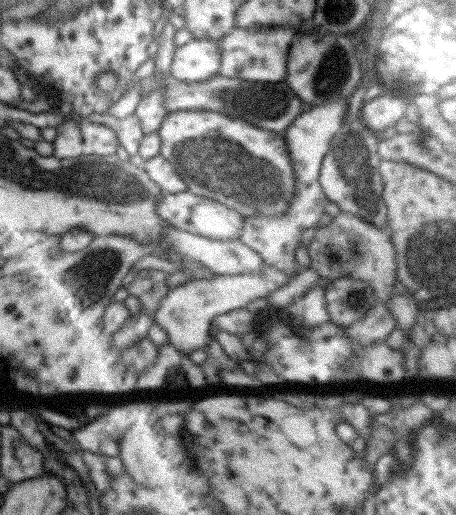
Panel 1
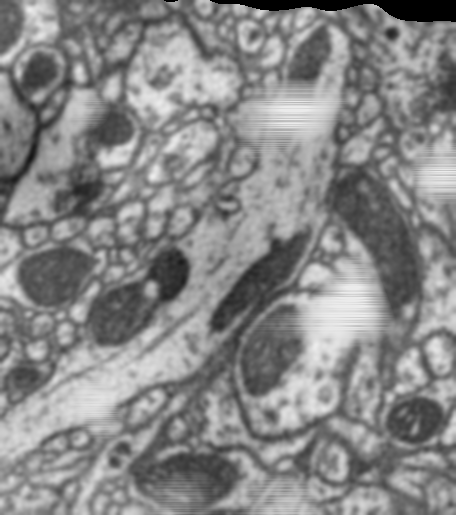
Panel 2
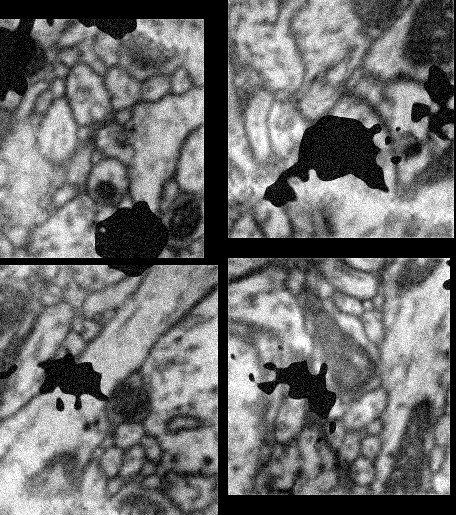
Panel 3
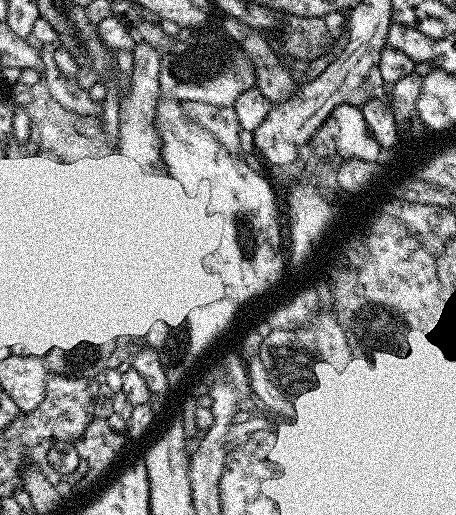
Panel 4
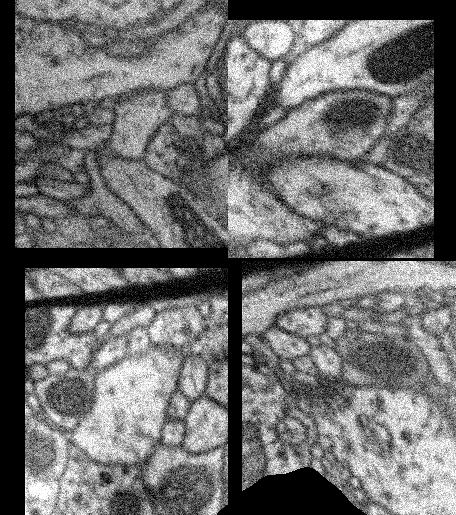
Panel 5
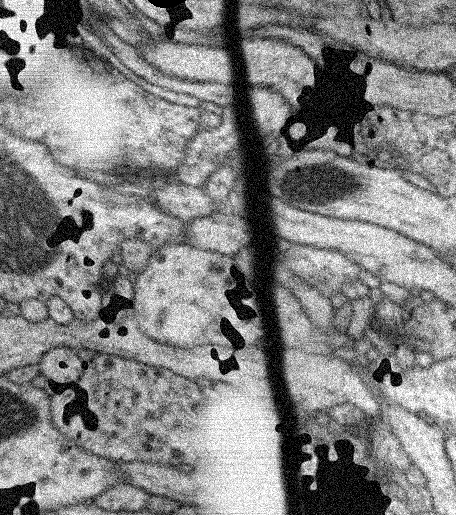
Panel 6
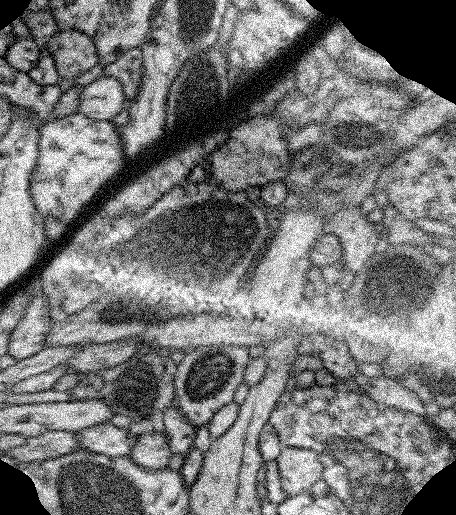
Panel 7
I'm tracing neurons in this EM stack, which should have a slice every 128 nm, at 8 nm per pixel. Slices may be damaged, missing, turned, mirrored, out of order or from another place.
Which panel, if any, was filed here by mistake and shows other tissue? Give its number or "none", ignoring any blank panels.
6

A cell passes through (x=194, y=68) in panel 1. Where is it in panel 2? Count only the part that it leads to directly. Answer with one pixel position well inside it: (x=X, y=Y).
(x=440, y=356)

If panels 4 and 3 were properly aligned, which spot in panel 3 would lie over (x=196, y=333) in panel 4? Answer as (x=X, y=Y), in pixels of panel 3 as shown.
(x=32, y=472)

